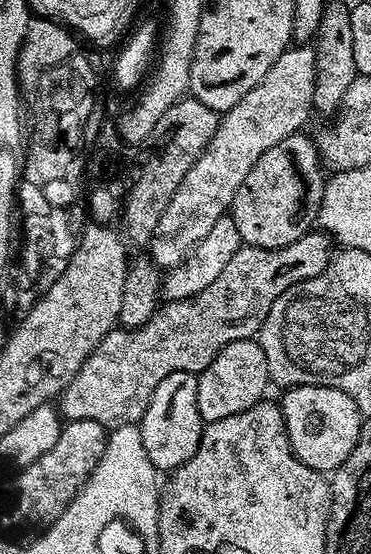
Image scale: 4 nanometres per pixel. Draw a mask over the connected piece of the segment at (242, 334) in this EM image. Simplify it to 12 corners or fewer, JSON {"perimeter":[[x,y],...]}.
{"perimeter":[[332,240],[243,245],[220,277],[115,329],[60,396],[66,421],[141,424],[156,385],[257,336]]}

